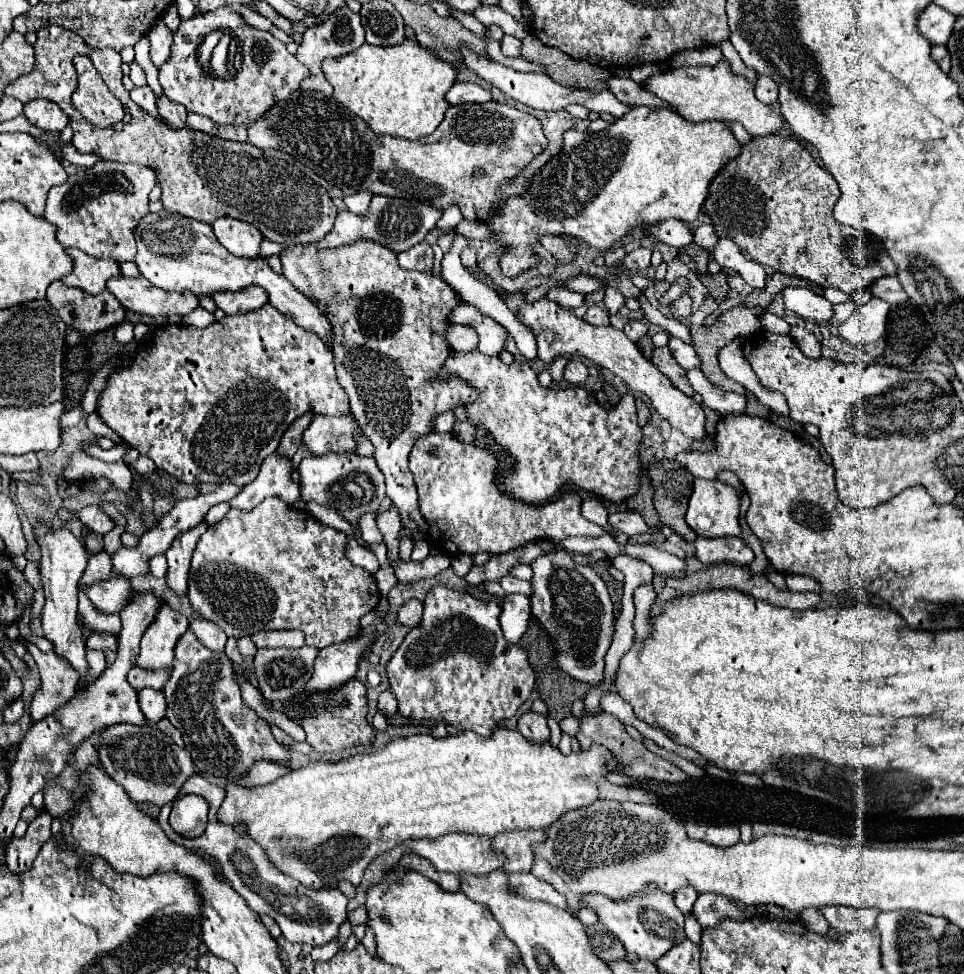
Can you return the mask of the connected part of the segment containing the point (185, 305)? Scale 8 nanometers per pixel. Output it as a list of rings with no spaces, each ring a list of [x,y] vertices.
[[[112,278],[108,290],[120,300],[120,304],[132,312],[144,316],[186,316],[200,306],[192,294],[172,294],[156,288],[146,278]]]

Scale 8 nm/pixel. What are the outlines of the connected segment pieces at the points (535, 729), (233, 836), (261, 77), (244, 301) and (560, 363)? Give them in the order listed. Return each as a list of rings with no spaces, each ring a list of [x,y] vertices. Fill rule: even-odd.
[[[524,712],[520,718],[518,718],[518,730],[532,738],[532,742],[546,742],[550,738],[550,728],[546,724],[546,716],[538,714],[538,712]]]
[[[194,774],[182,786],[176,800],[180,800],[186,794],[198,794],[208,802],[208,806],[210,806],[208,826],[206,826],[204,834],[198,838],[184,838],[184,836],[176,834],[168,824],[168,814],[172,810],[172,804],[166,804],[158,814],[158,824],[166,832],[168,838],[172,838],[174,842],[178,842],[180,846],[184,846],[188,850],[194,848],[194,850],[200,850],[200,852],[216,858],[224,872],[224,878],[230,882],[230,886],[246,900],[246,904],[256,914],[268,914],[270,918],[274,918],[286,940],[302,942],[302,944],[310,944],[310,946],[322,946],[338,934],[338,928],[346,920],[346,912],[348,912],[346,910],[348,898],[338,888],[312,890],[312,888],[298,884],[294,878],[288,878],[288,874],[282,874],[280,870],[276,870],[276,866],[270,862],[270,858],[264,854],[264,848],[258,842],[254,842],[252,838],[244,838],[232,826],[222,824],[218,820],[218,808],[224,800],[226,792],[220,786],[210,784],[202,776]]]
[[[228,6],[182,20],[180,28],[174,32],[170,58],[158,68],[158,80],[170,100],[186,106],[186,110],[204,114],[218,124],[246,126],[294,92],[308,76],[310,70],[286,50],[286,44],[276,40],[270,32],[246,24],[244,18]],[[212,30],[224,30],[238,40],[230,40],[224,66],[208,64],[208,68],[204,68],[198,60],[198,46]]]
[[[250,286],[248,290],[238,290],[238,292],[216,292],[212,294],[216,306],[224,310],[226,314],[240,314],[248,310],[258,310],[260,306],[266,304],[266,294],[260,290],[260,286]]]
[[[559,356],[559,357],[562,357],[562,358],[558,358],[554,360],[548,369],[553,380],[556,380],[556,381],[562,380],[564,369],[569,362],[566,356]]]

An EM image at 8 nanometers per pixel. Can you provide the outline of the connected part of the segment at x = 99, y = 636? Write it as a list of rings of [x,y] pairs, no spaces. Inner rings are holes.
[[[94,632],[88,642],[86,642],[86,648],[88,650],[116,650],[118,646],[118,640],[114,634],[108,634],[108,632]]]

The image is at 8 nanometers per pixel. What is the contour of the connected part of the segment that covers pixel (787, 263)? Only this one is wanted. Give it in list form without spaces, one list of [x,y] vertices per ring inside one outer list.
[[[774,134],[746,142],[742,146],[742,152],[722,166],[722,170],[710,184],[704,212],[712,218],[712,226],[718,238],[734,240],[740,252],[744,256],[750,256],[750,260],[784,274],[808,278],[818,286],[832,286],[846,294],[852,294],[856,290],[868,288],[876,278],[896,274],[896,264],[892,264],[884,244],[874,234],[844,226],[834,220],[832,208],[838,196],[840,190],[830,172],[818,166],[798,140]]]

